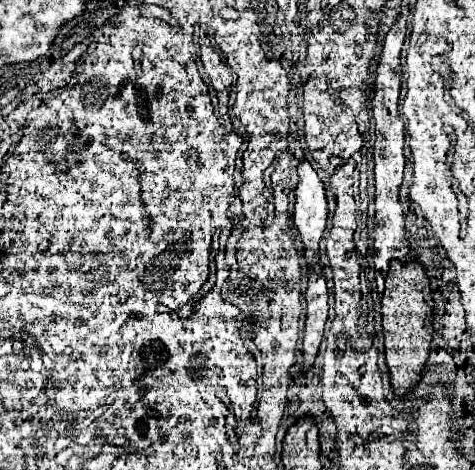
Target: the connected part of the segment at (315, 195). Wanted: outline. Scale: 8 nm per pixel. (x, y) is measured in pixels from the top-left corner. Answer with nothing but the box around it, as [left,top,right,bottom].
[295,159,327,247]

